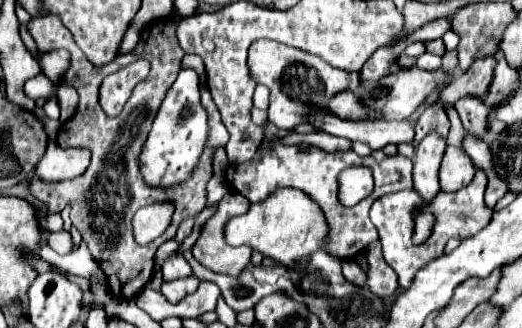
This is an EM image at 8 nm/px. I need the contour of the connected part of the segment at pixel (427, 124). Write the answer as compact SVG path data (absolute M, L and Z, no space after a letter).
M429 104L425 108L425 112L421 114L421 118L415 124L415 138L413 138L413 146L417 147L417 140L421 140L429 130L437 130L437 134L443 134L443 138L447 138L449 132L449 118L443 112L441 104Z

